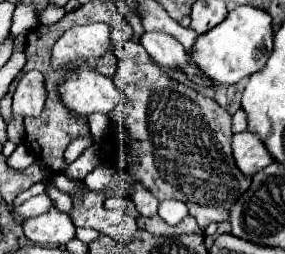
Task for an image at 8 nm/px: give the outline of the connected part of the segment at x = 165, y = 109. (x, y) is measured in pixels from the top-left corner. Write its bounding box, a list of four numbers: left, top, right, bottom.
[99,43,250,229]

